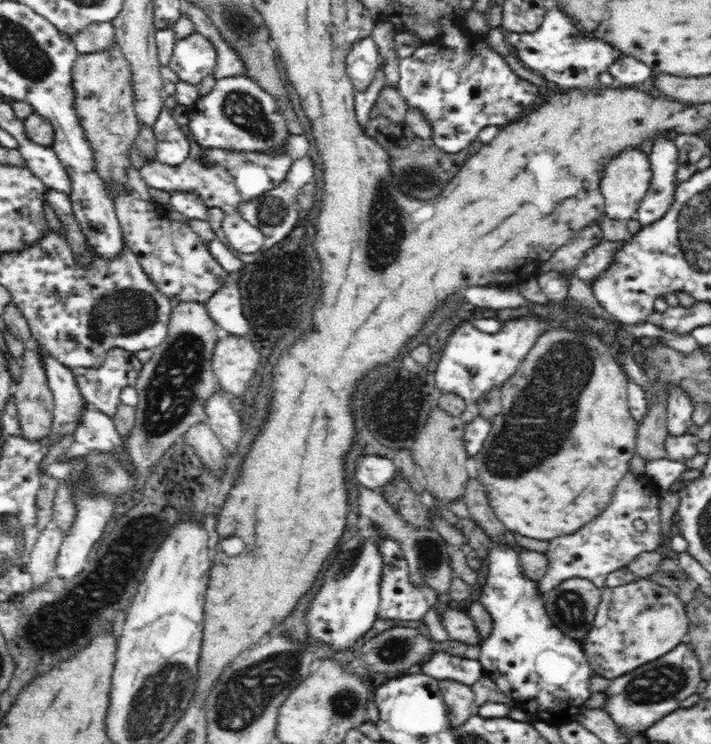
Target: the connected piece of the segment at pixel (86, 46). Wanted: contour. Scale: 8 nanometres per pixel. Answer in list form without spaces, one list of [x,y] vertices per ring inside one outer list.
[[[94,22],[88,24],[72,37],[79,54],[90,54],[93,51],[107,49],[116,43],[112,22]]]

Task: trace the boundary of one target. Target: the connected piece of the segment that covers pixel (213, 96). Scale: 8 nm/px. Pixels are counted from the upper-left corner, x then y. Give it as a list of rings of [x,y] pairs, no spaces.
[[[246,75],[216,79],[211,91],[199,97],[190,107],[190,129],[202,147],[224,147],[236,151],[279,149],[283,145],[283,139],[291,134],[286,128],[284,114],[278,111],[276,99],[264,91],[254,79]]]

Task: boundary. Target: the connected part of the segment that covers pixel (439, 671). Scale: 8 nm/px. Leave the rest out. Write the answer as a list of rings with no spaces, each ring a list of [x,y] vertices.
[[[441,651],[424,662],[422,673],[438,681],[456,680],[470,688],[485,676],[484,668],[478,660],[452,656]]]

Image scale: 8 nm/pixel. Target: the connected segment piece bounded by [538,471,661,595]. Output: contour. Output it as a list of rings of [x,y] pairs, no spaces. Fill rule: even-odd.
[[[625,472],[616,484],[614,498],[609,500],[608,508],[589,520],[588,524],[576,534],[566,534],[562,538],[549,541],[545,555],[549,567],[543,578],[538,581],[542,594],[550,592],[564,580],[585,578],[601,589],[606,586],[607,576],[615,570],[624,568],[643,552],[656,551],[661,544],[660,536],[660,490],[646,478],[632,476]],[[636,520],[644,522],[644,530],[634,526]]]

